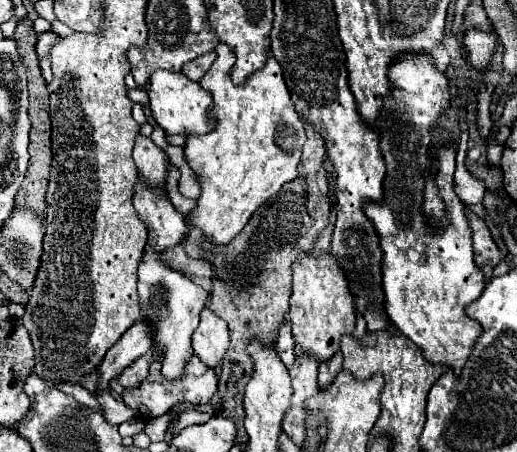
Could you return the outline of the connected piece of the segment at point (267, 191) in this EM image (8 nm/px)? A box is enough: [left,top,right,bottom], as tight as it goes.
[183,43,305,245]

